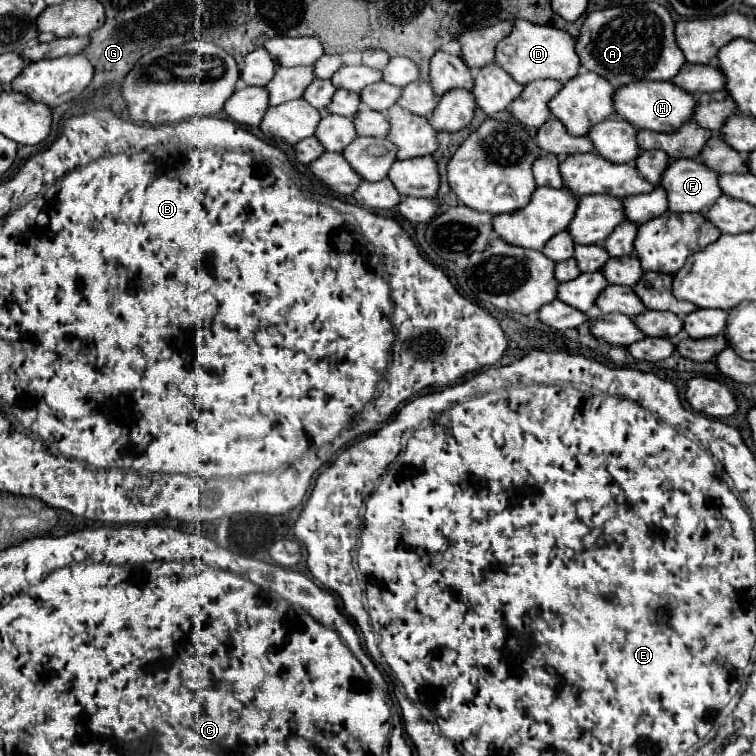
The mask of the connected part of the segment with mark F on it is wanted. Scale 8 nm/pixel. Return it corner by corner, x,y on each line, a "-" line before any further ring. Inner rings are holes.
699,158
671,162
661,186
667,190
669,210
673,212
699,212
723,194
717,172

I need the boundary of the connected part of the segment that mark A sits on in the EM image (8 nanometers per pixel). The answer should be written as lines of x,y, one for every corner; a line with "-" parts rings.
657,2
605,8
587,14
577,42
577,54
587,70
607,78
615,88
639,80
673,80
685,64
673,28
675,22
669,10

